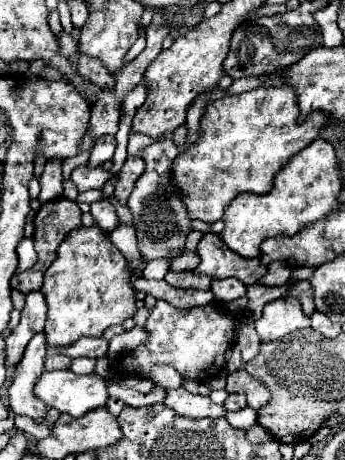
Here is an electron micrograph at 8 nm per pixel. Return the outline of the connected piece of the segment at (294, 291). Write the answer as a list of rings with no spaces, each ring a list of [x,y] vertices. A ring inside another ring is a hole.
[[[297,281],[293,287],[289,287],[287,297],[297,299],[297,301],[301,303],[303,313],[305,313],[307,317],[315,311],[315,305],[313,305],[313,289],[311,289],[309,281]]]

